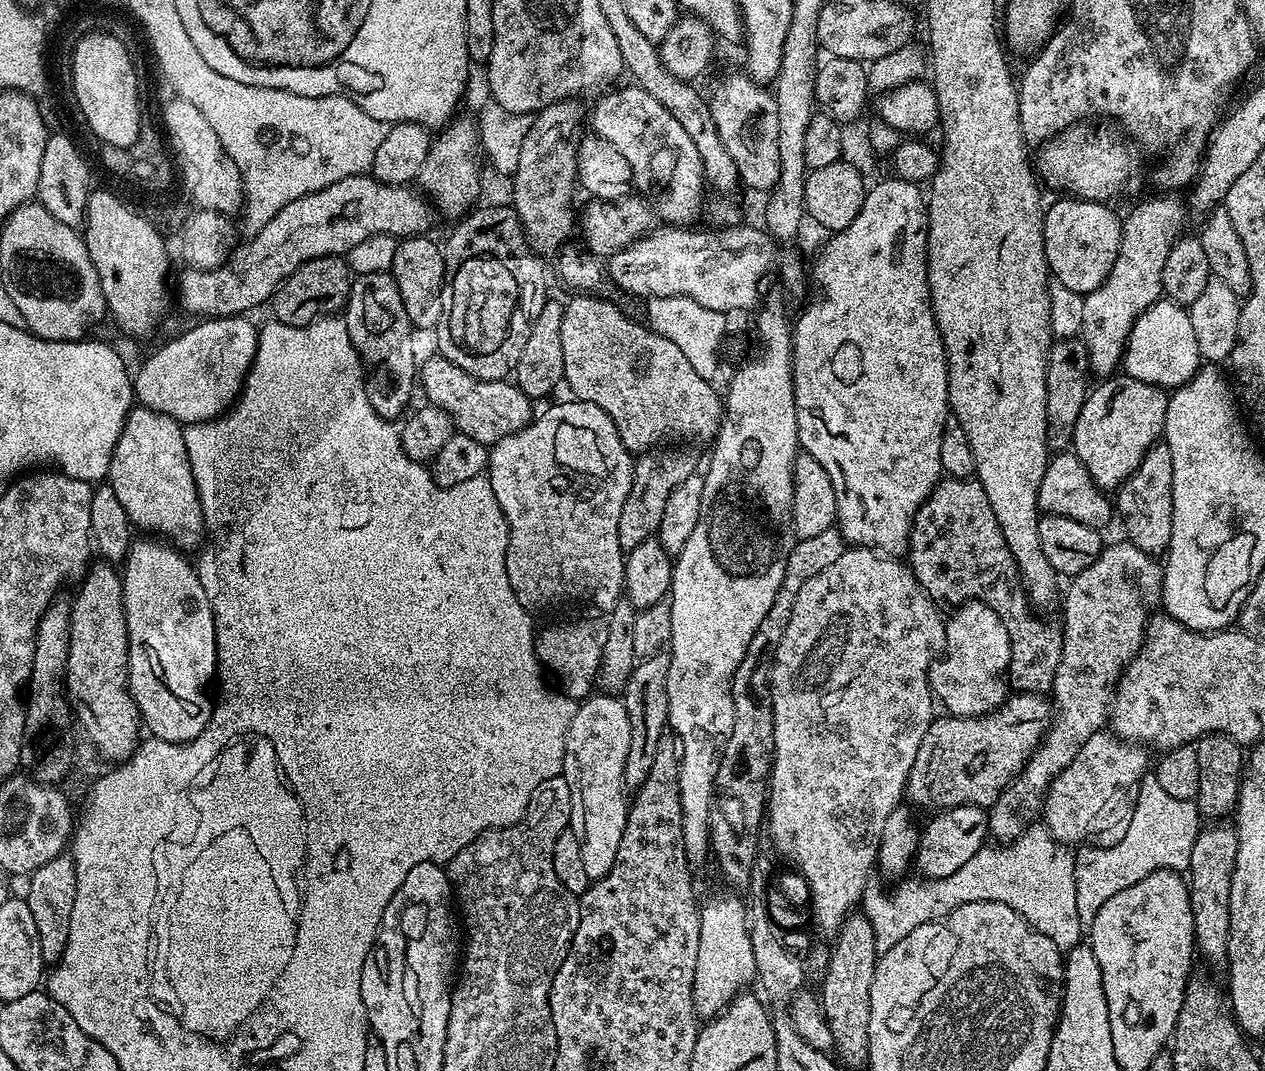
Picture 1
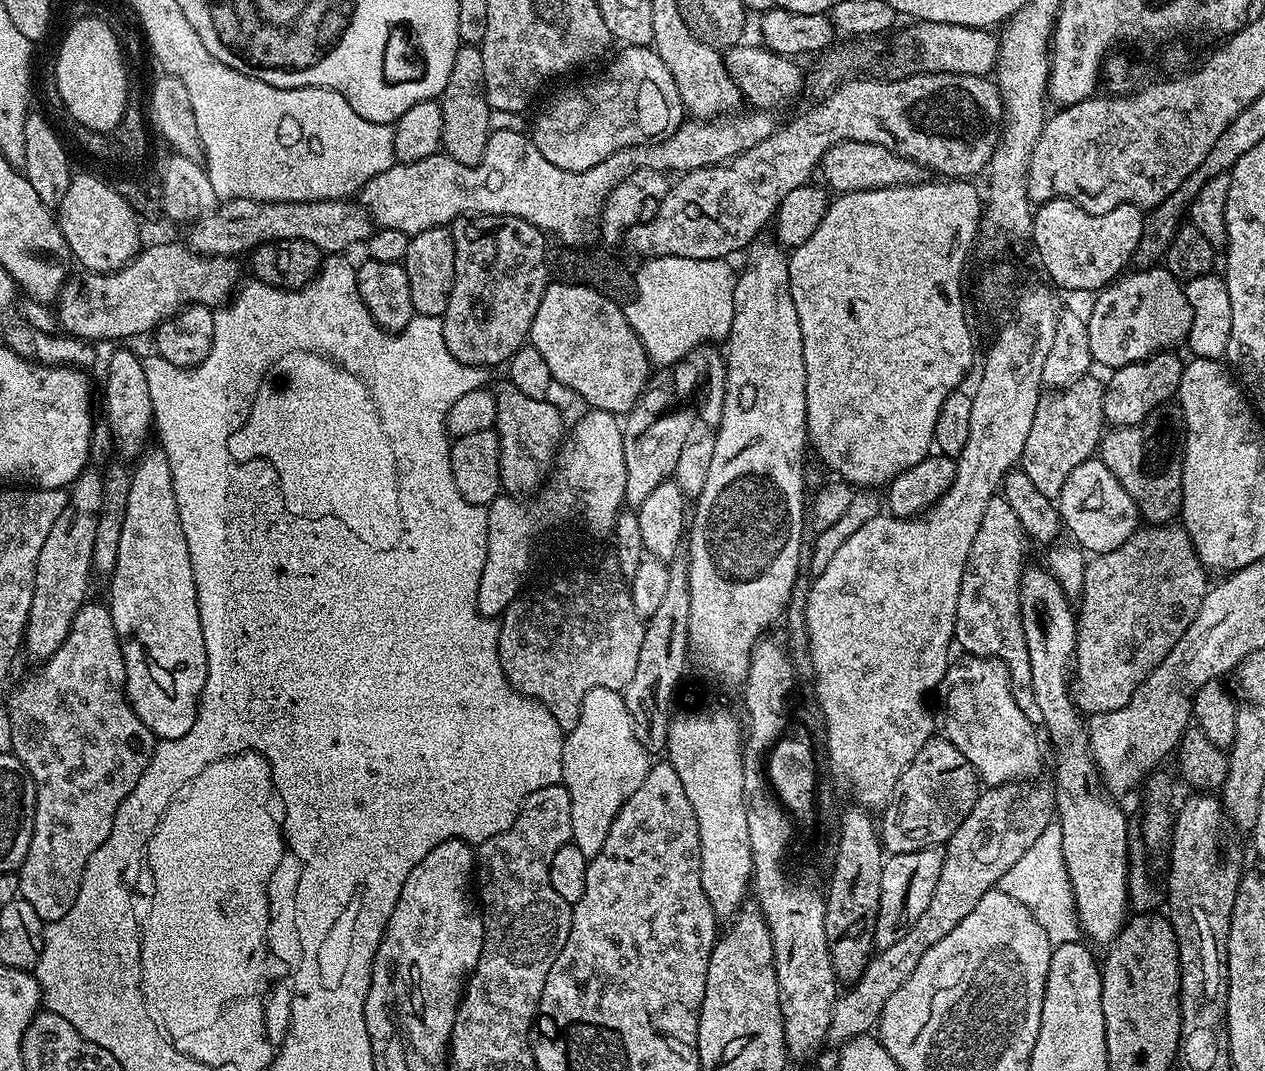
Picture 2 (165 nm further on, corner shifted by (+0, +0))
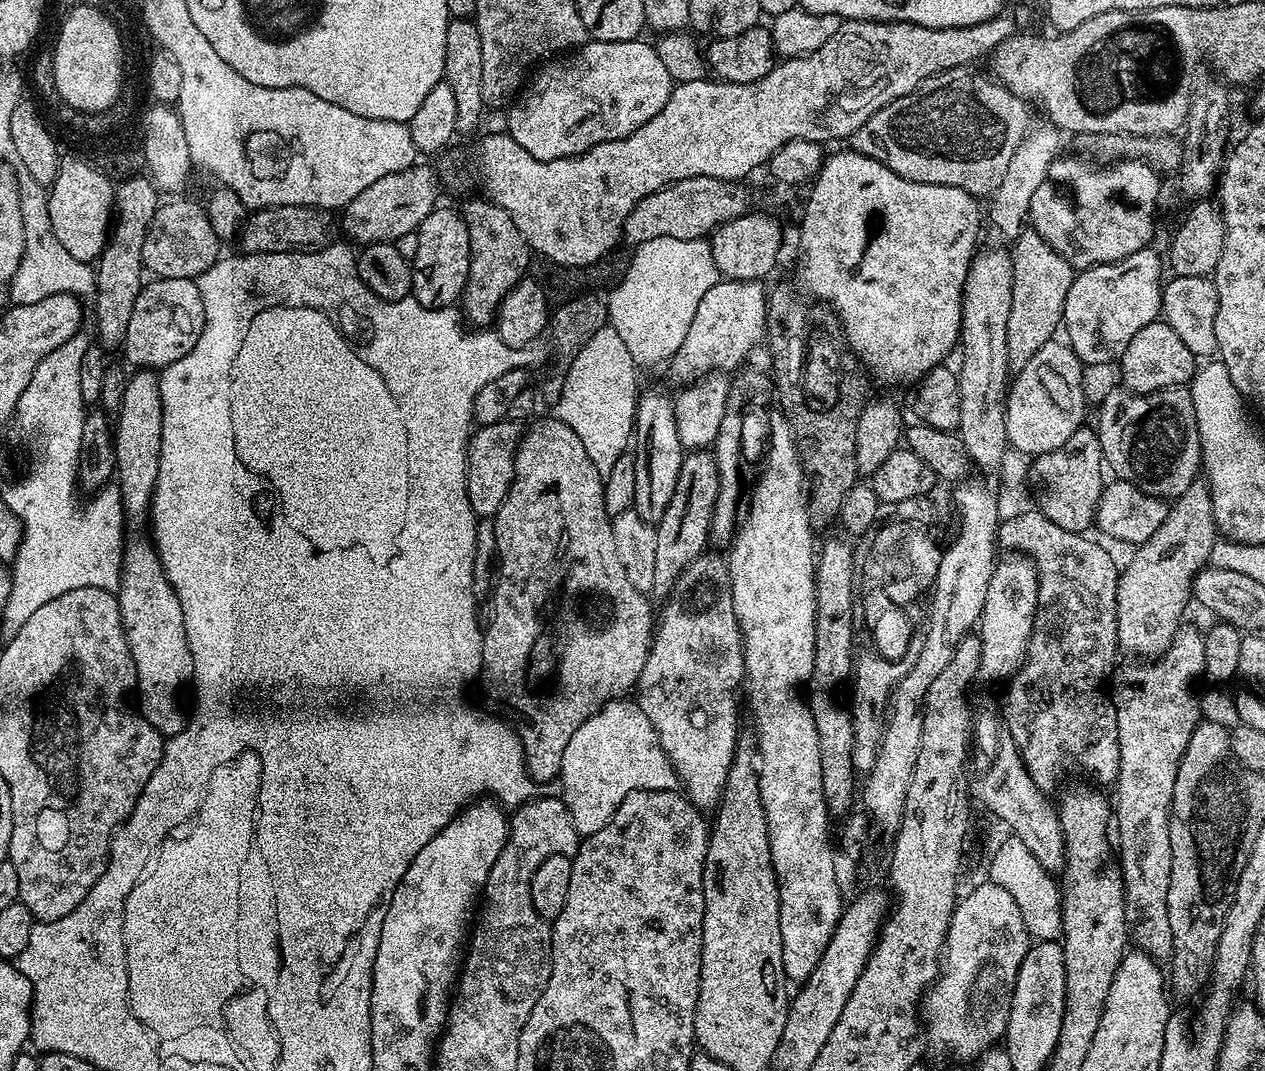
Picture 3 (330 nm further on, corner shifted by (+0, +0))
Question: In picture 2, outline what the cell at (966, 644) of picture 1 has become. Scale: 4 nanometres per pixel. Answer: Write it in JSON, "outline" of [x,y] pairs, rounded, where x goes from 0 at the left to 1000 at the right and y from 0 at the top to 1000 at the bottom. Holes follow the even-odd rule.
{"outline":[[[760,612],[760,616],[750,619],[742,645],[746,646],[746,665],[749,673],[745,681],[745,686],[767,711],[769,721],[779,733],[797,732],[809,726],[814,726],[822,715],[822,691],[816,672],[806,662],[804,647],[800,641],[797,623],[786,613]]]}

